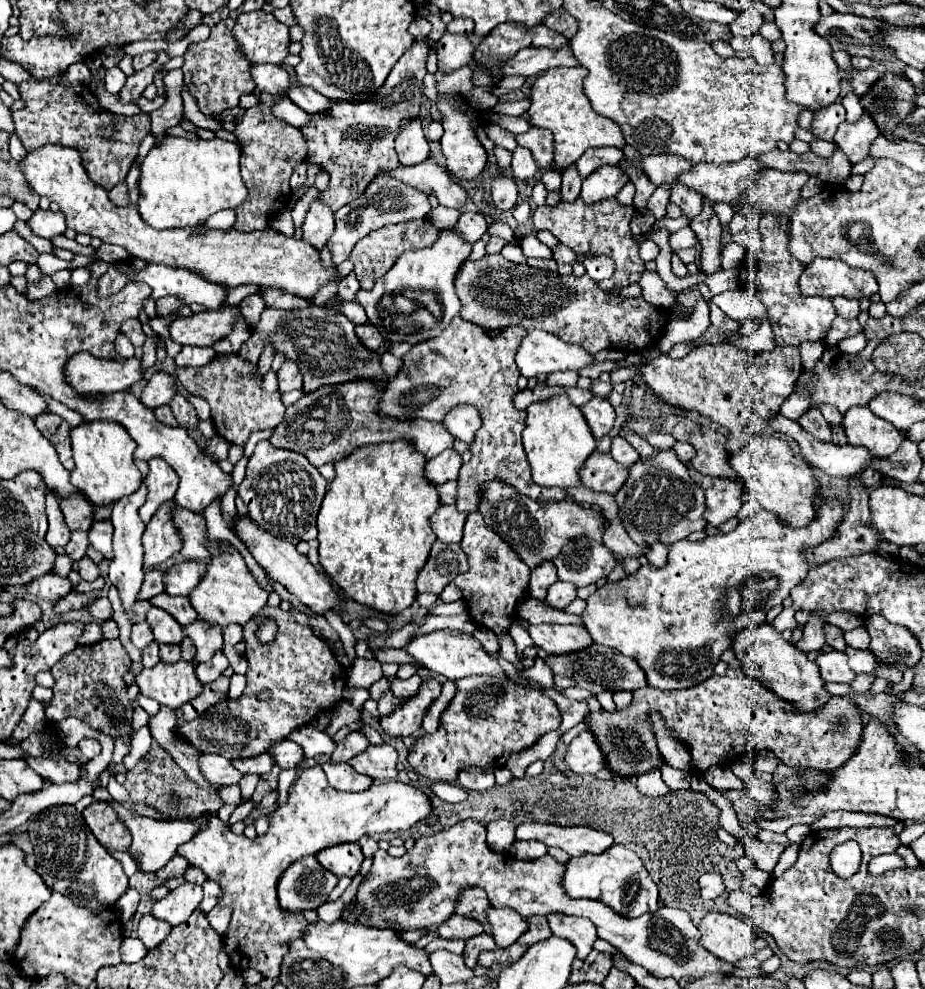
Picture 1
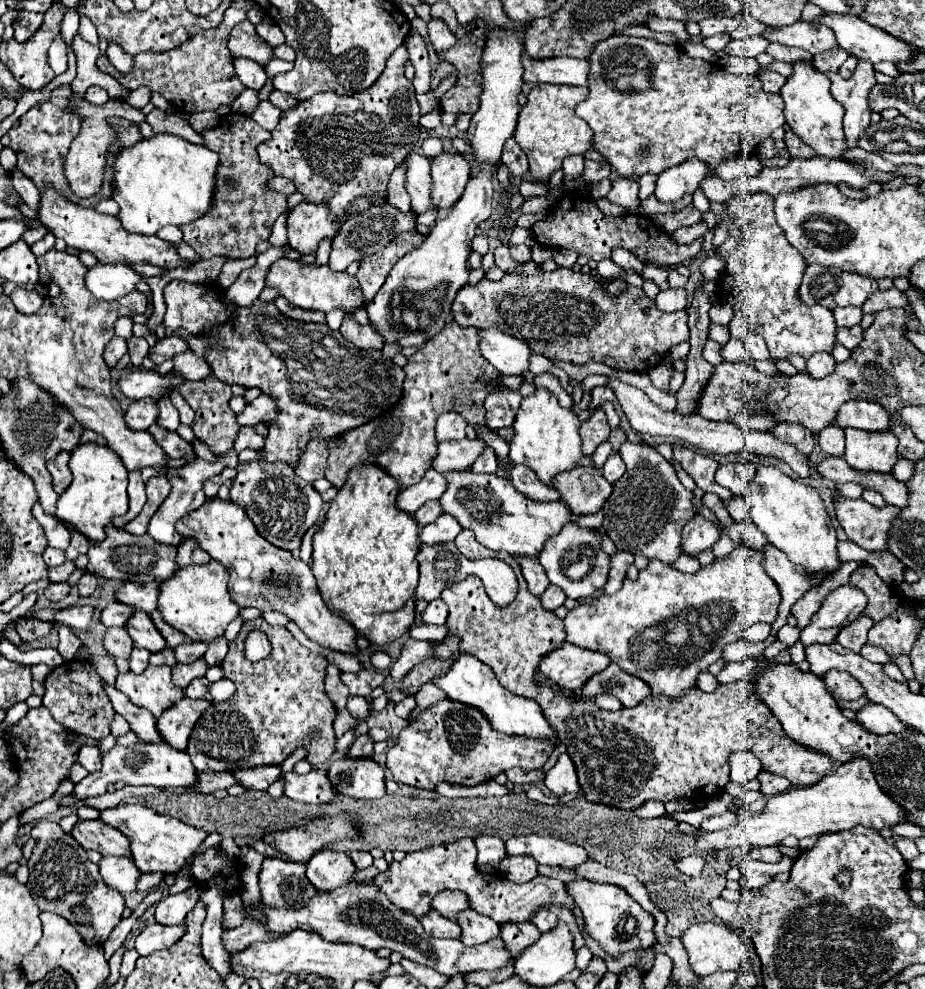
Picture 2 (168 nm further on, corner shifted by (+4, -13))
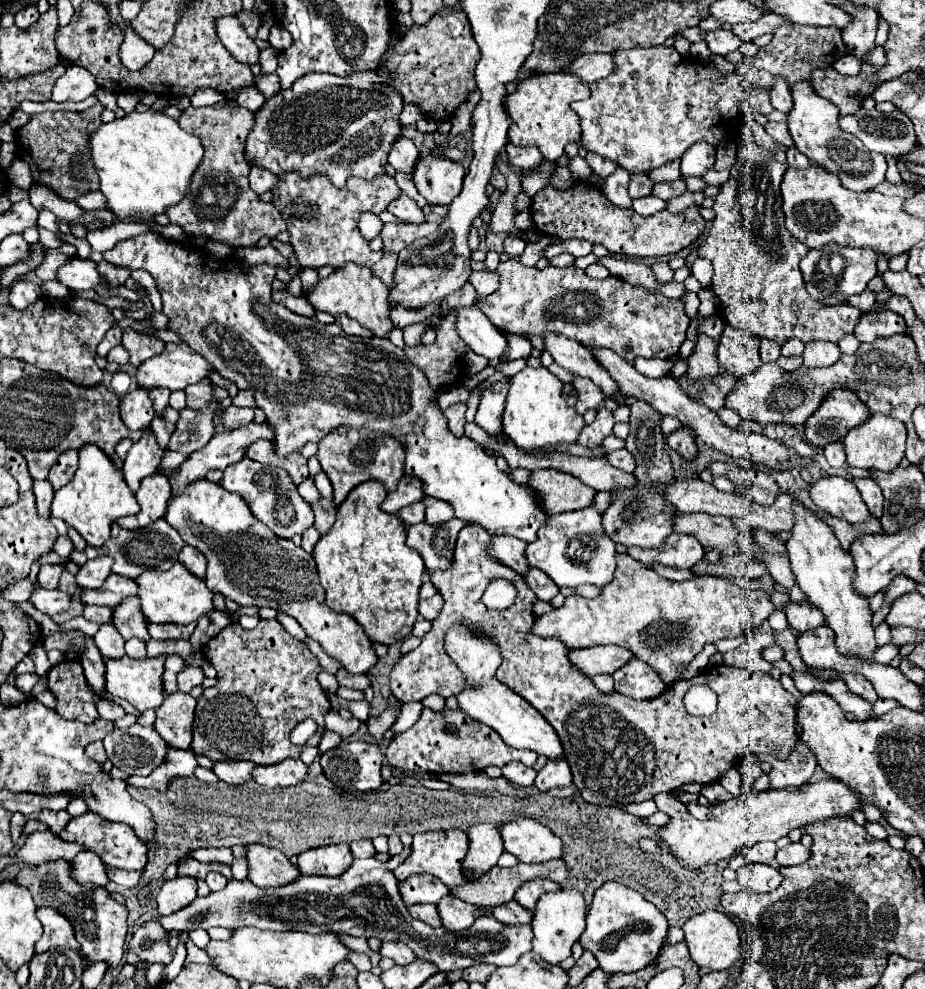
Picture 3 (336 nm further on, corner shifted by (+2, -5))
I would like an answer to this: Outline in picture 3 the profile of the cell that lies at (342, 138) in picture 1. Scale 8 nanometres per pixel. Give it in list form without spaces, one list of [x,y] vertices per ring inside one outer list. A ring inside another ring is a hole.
[[[358,72],[356,76],[334,76],[334,74],[308,74],[308,76],[302,76],[300,80],[296,80],[296,84],[292,84],[292,88],[286,88],[286,90],[280,90],[276,96],[272,98],[266,98],[264,102],[264,108],[260,108],[260,112],[254,112],[254,128],[252,132],[248,134],[248,140],[246,140],[246,148],[244,148],[244,154],[246,154],[246,160],[248,164],[252,166],[260,166],[260,168],[266,168],[274,174],[284,174],[284,172],[300,172],[300,176],[308,178],[308,176],[314,176],[314,174],[324,174],[328,176],[338,188],[342,188],[348,180],[348,176],[360,176],[360,178],[374,178],[374,176],[380,176],[384,174],[384,164],[388,160],[388,152],[394,144],[394,140],[400,136],[402,132],[402,126],[398,124],[398,116],[404,108],[404,100],[402,96],[398,94],[398,90],[394,90],[390,84],[384,82],[386,78],[380,76],[378,72]]]

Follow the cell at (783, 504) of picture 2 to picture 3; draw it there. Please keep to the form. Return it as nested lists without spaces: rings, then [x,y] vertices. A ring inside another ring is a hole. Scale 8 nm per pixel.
[[[794,506],[794,516],[796,524],[792,528],[792,538],[786,542],[786,550],[800,590],[826,616],[826,624],[834,630],[836,648],[844,656],[856,656],[864,662],[872,662],[872,652],[878,648],[874,640],[872,610],[868,598],[860,596],[852,588],[854,578],[852,556],[840,548],[830,526],[824,524],[820,518],[816,518],[812,510],[804,506]]]

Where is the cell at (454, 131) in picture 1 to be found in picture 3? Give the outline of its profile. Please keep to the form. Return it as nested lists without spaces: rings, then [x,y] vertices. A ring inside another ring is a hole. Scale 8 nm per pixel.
[[[424,158],[414,172],[414,184],[430,206],[450,204],[462,190],[466,172],[460,162],[448,158]]]

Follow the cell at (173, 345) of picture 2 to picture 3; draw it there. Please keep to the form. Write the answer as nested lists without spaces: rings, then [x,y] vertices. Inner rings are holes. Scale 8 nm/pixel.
[[[132,328],[124,330],[122,346],[128,350],[132,366],[140,366],[146,358],[152,358],[152,356],[160,354],[160,350],[164,348],[164,342],[152,338],[150,332],[152,332],[150,328],[144,330],[144,332],[134,332]]]

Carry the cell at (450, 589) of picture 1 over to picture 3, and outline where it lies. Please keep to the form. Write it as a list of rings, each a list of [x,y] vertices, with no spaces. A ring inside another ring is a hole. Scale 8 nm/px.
[[[434,594],[432,598],[418,602],[418,610],[420,610],[422,618],[426,618],[426,620],[434,620],[440,614],[442,606],[444,606],[444,600],[440,594]]]

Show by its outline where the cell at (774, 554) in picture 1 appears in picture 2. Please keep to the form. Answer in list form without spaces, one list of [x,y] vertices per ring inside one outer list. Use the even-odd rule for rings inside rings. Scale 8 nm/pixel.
[[[736,546],[726,558],[716,558],[712,564],[702,566],[694,574],[680,572],[660,560],[652,560],[646,570],[640,572],[638,580],[632,582],[626,578],[616,594],[602,594],[594,600],[594,604],[580,604],[570,610],[564,618],[566,642],[610,656],[610,660],[614,660],[624,672],[644,680],[650,686],[652,696],[680,700],[696,686],[700,672],[708,670],[712,662],[722,658],[726,644],[742,640],[744,632],[756,622],[774,622],[782,596],[778,592],[778,584],[774,584],[774,580],[766,574],[762,560],[764,552],[748,546]]]

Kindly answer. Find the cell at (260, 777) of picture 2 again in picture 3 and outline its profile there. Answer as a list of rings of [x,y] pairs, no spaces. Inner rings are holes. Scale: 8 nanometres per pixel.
[[[232,760],[232,762],[214,762],[212,764],[212,772],[222,780],[222,782],[228,782],[228,784],[244,784],[244,782],[248,782],[248,780],[252,780],[252,776],[250,776],[250,772],[252,772],[252,768],[254,768],[256,764],[252,764],[252,762],[236,762],[236,760]]]

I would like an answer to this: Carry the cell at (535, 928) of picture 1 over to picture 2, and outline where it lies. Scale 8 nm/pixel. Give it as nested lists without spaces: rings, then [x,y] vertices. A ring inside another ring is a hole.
[[[522,922],[522,924],[502,924],[500,926],[500,936],[502,936],[502,940],[506,940],[506,948],[510,948],[510,956],[516,960],[530,944],[536,944],[536,940],[538,940],[538,936],[540,936],[542,932],[538,932],[538,928],[534,928],[534,924],[532,922]]]

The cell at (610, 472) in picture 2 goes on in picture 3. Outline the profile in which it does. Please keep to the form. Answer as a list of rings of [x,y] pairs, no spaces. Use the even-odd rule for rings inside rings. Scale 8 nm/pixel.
[[[616,450],[616,452],[610,452],[608,454],[608,462],[624,472],[634,472],[636,468],[636,462],[632,460],[632,454],[628,450]]]

